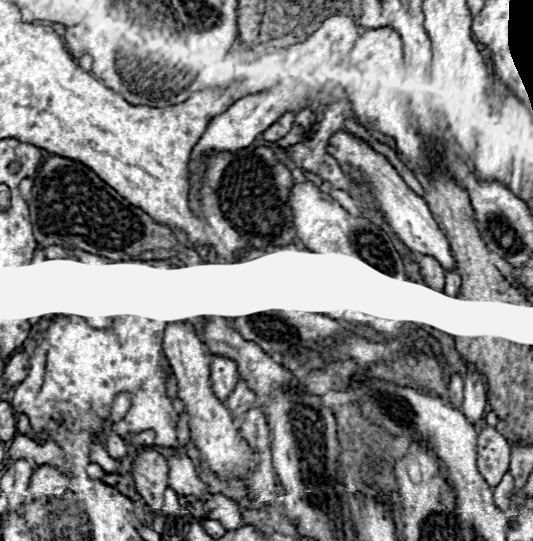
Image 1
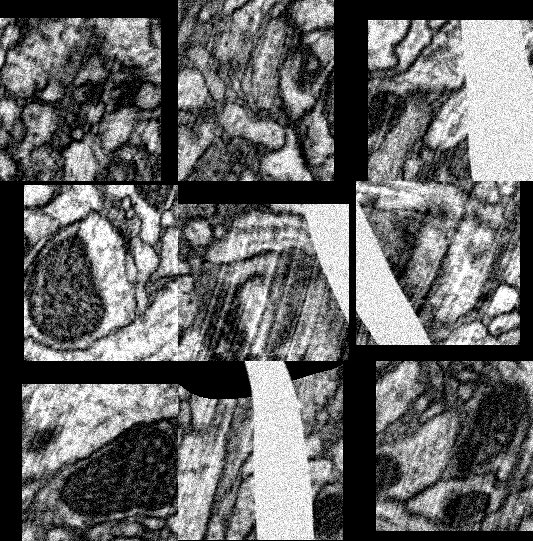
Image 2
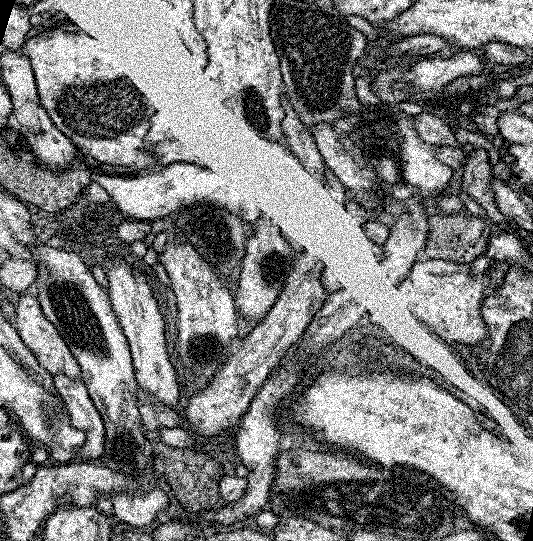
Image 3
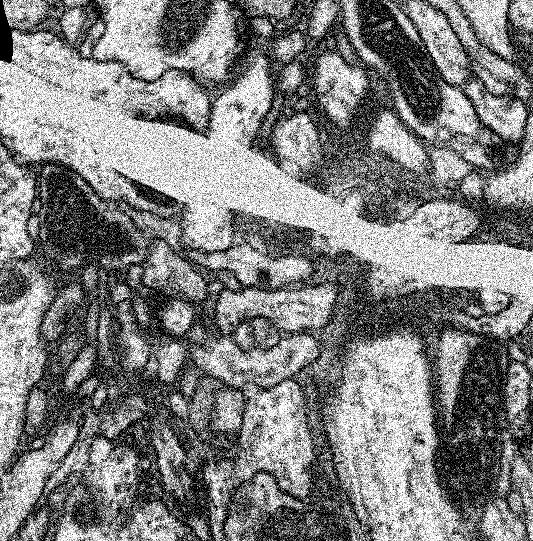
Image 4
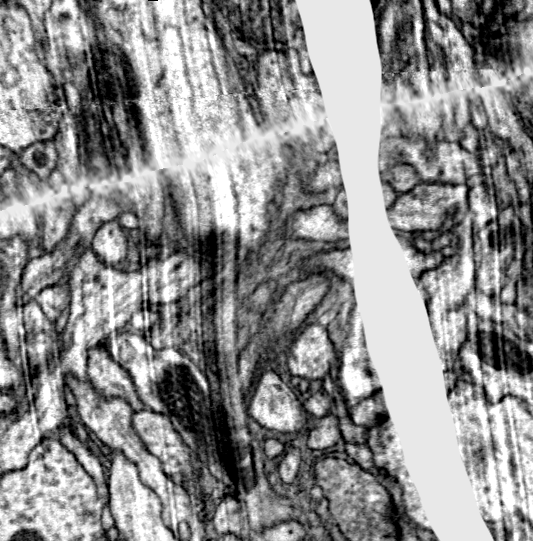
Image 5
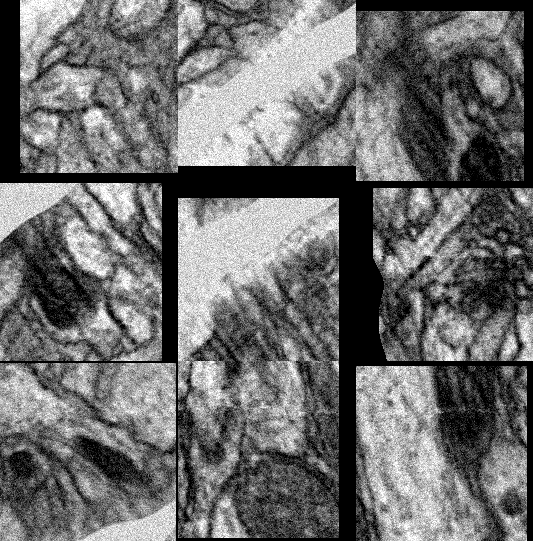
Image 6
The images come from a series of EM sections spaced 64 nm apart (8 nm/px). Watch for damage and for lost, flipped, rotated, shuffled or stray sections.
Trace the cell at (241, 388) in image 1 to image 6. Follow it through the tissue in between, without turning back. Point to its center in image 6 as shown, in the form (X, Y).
(109, 92)

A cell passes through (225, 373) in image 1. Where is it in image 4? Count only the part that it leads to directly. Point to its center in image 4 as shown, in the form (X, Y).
(244, 337)

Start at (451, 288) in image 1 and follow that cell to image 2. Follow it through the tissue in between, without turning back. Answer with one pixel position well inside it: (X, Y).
(412, 164)

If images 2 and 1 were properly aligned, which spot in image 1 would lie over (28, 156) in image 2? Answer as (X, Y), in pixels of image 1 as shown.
(154, 507)

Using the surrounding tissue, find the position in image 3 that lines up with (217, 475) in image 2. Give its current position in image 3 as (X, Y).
(5, 355)

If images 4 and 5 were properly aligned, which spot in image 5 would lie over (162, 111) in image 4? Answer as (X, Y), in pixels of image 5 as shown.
(497, 363)

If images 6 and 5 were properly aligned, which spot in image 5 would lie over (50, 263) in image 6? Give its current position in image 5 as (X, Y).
(191, 424)

